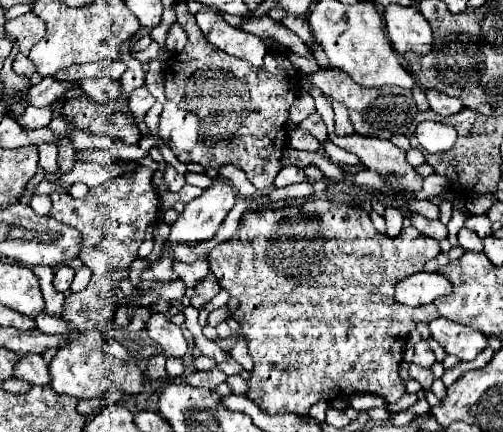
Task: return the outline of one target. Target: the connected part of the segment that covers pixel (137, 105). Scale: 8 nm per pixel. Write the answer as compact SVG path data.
M145 85L139 87L139 91L133 91L133 95L131 95L131 109L133 109L135 119L139 121L139 129L143 135L149 135L149 129L145 125L145 115L153 107L153 103L155 103L155 97L147 91Z

